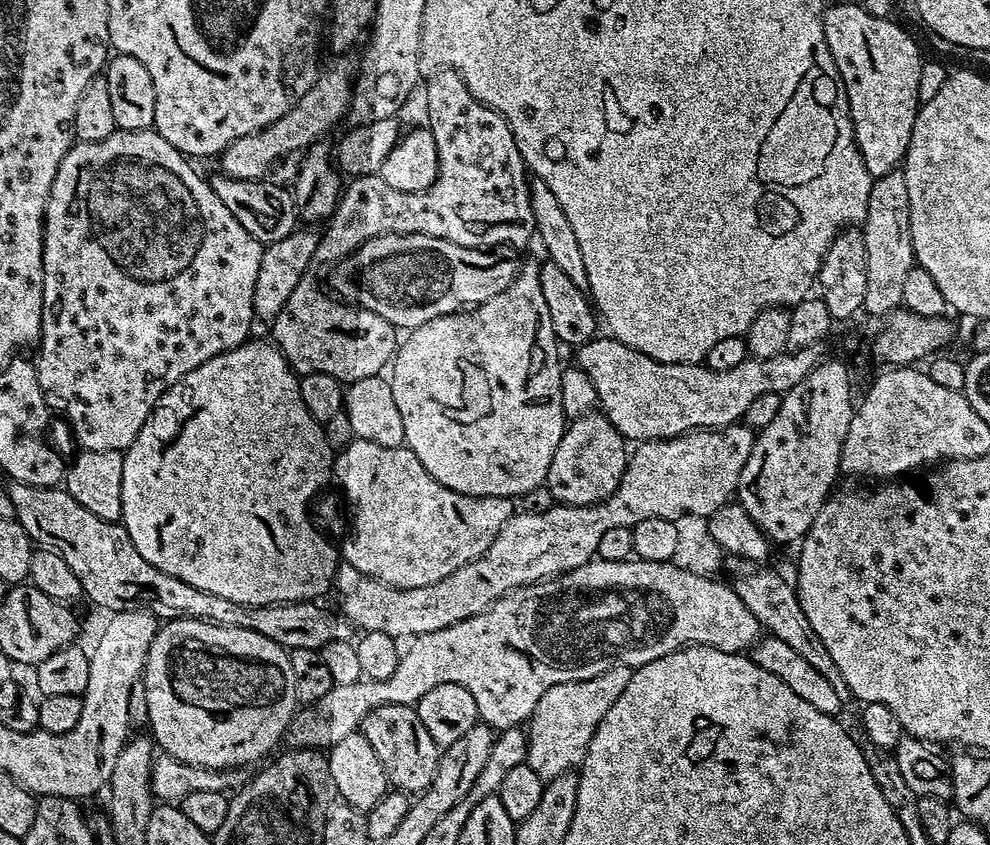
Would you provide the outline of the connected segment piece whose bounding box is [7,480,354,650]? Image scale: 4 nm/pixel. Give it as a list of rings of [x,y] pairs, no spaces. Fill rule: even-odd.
[[[14,480],[7,485],[7,490],[14,506],[14,519],[20,523],[22,530],[26,530],[33,545],[58,554],[58,558],[74,570],[81,593],[89,596],[98,607],[109,608],[109,613],[138,610],[152,613],[160,622],[205,620],[218,626],[254,630],[254,634],[262,634],[270,638],[270,642],[278,642],[278,646],[289,650],[319,650],[353,639],[354,629],[343,615],[339,611],[331,612],[323,608],[316,600],[250,606],[230,602],[230,598],[210,594],[210,590],[198,590],[198,586],[190,586],[168,576],[150,566],[150,562],[138,554],[123,523],[90,514],[90,510],[74,502],[72,495],[63,487],[35,488]]]

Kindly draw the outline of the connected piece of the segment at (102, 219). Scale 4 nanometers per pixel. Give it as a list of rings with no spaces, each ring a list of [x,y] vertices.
[[[143,128],[133,132],[117,130],[110,134],[110,138],[102,138],[102,142],[97,144],[73,143],[72,149],[62,158],[62,162],[58,166],[58,174],[50,186],[50,194],[44,207],[44,285],[42,286],[42,326],[40,327],[40,339],[38,341],[40,353],[34,356],[34,363],[38,374],[38,386],[42,386],[42,394],[46,398],[49,409],[53,413],[61,412],[68,419],[68,424],[72,427],[72,432],[76,435],[76,440],[80,443],[79,447],[81,449],[124,452],[132,445],[134,438],[138,438],[138,430],[142,430],[142,426],[148,415],[151,414],[153,406],[158,402],[158,398],[162,398],[162,394],[167,388],[174,386],[174,382],[178,382],[186,374],[190,374],[190,370],[198,370],[198,366],[202,366],[202,362],[210,362],[210,358],[214,358],[226,350],[237,348],[239,344],[245,343],[249,339],[250,333],[248,331],[252,328],[252,320],[254,321],[252,311],[254,282],[258,282],[258,266],[260,265],[256,261],[256,251],[262,245],[249,232],[242,230],[242,222],[238,222],[238,218],[234,218],[234,214],[230,214],[230,210],[226,210],[226,206],[222,206],[218,194],[214,194],[211,183],[207,179],[203,180],[188,164],[191,164],[189,157],[178,151],[174,146],[170,146],[170,142],[166,142],[166,138],[162,138],[162,134],[158,134],[152,128]]]

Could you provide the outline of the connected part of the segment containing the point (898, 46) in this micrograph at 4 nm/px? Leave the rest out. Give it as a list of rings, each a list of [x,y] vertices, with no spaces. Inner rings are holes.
[[[859,3],[836,4],[825,7],[824,33],[826,46],[830,46],[832,61],[836,64],[839,76],[848,99],[848,116],[860,151],[862,162],[872,177],[890,174],[903,165],[904,155],[910,146],[910,134],[914,134],[914,122],[920,112],[918,98],[918,70],[922,63],[920,48],[895,24],[895,19],[874,18]]]

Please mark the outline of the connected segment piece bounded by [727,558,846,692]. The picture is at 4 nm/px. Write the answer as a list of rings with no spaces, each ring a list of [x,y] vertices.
[[[732,558],[727,562],[729,570],[732,571],[730,587],[736,591],[738,598],[742,598],[742,602],[746,602],[746,610],[750,610],[754,618],[758,618],[761,629],[765,633],[782,638],[786,646],[791,646],[805,662],[810,662],[810,666],[822,674],[835,689],[845,691],[845,679],[839,673],[834,658],[830,658],[822,638],[814,634],[814,626],[810,626],[806,614],[802,614],[802,606],[799,598],[796,597],[795,587],[789,581],[787,584],[776,572],[759,572],[756,569],[759,567],[751,560]]]

